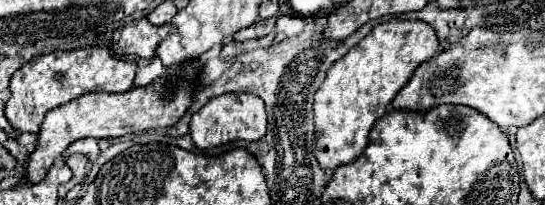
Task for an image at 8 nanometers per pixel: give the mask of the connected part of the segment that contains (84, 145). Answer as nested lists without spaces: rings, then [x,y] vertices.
[[[88,137],[88,139],[78,139],[78,141],[74,141],[74,143],[64,151],[62,157],[74,155],[74,153],[82,153],[82,155],[86,155],[90,161],[96,161],[96,157],[98,157],[98,153],[100,153],[100,149],[98,149],[98,139],[92,139],[92,137]]]

